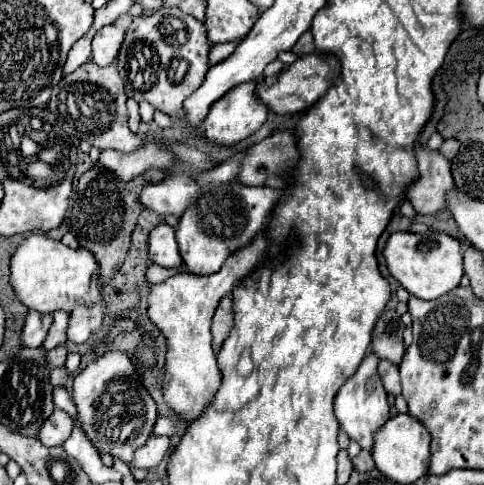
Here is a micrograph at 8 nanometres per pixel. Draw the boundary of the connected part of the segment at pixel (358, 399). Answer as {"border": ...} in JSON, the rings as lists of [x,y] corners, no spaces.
{"border":[[[368,354],[362,360],[356,374],[338,390],[338,394],[334,398],[334,412],[336,412],[336,418],[342,426],[342,430],[350,436],[350,440],[358,442],[360,448],[368,450],[368,452],[372,450],[372,444],[374,444],[374,432],[390,418],[386,392],[382,388],[380,376],[376,372],[376,364],[378,364],[378,358]]]}

